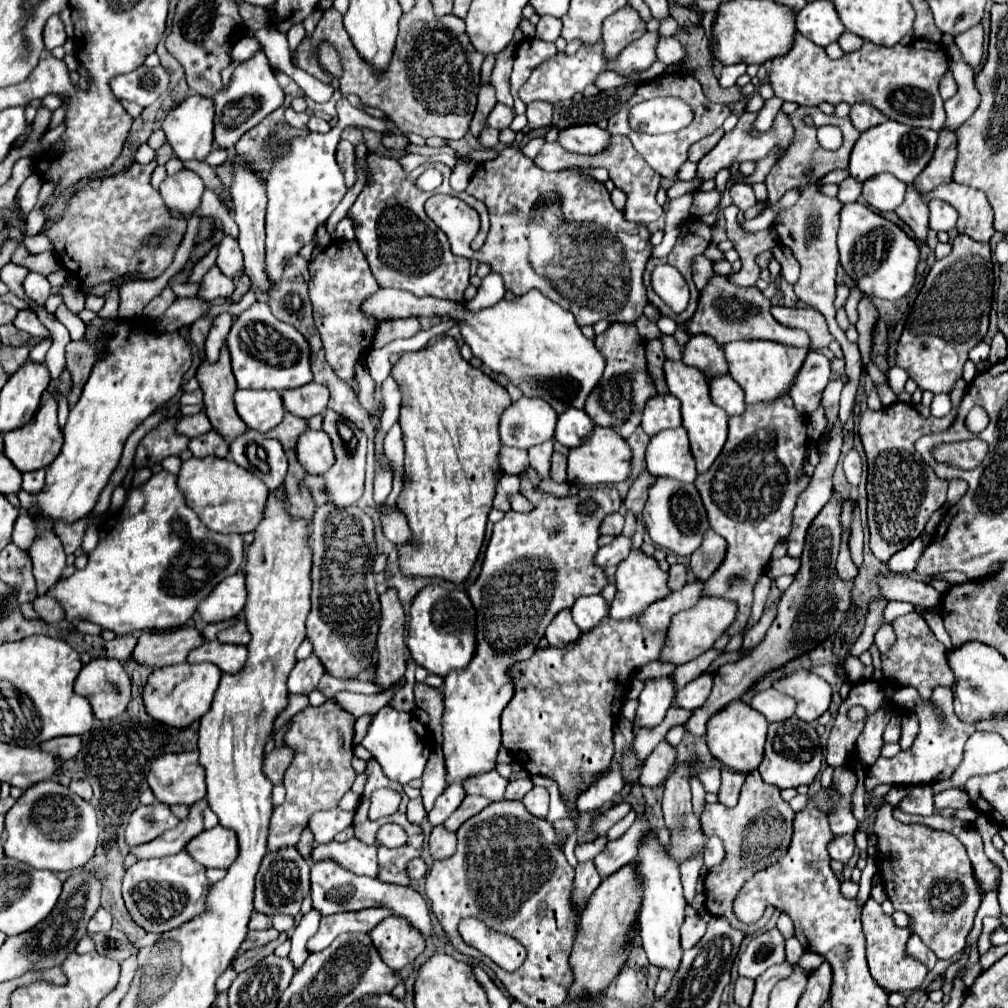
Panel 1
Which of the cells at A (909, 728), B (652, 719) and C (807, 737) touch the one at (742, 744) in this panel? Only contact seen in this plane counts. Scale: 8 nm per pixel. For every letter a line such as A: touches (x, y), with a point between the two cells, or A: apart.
A: apart
B: apart
C: touches (764, 746)

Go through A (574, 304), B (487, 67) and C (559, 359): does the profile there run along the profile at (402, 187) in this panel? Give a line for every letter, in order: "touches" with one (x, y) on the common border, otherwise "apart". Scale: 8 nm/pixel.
A: touches (461, 255)
B: apart
C: touches (422, 296)

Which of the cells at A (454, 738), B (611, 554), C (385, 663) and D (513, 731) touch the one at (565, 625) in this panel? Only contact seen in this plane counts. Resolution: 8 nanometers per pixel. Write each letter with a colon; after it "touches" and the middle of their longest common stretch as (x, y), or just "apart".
A: touches (553, 618)
B: apart
C: apart
D: touches (567, 644)

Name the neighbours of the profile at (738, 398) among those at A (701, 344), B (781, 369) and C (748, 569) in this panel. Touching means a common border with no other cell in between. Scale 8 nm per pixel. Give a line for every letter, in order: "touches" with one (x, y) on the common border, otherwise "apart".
A: touches (718, 376)
B: touches (739, 385)
C: touches (739, 414)

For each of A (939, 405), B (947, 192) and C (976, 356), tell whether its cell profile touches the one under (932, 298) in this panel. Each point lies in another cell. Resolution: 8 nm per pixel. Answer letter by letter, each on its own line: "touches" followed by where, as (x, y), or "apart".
A: touches (941, 392)
B: touches (973, 238)
C: touches (972, 347)

